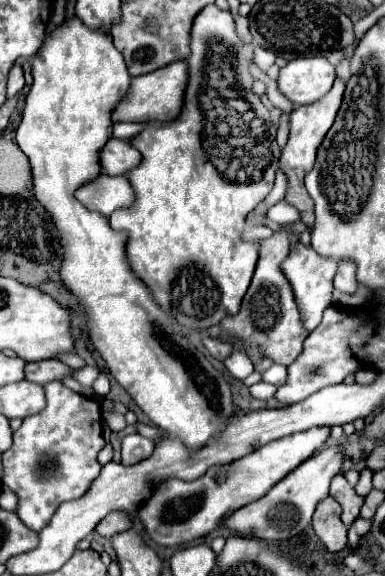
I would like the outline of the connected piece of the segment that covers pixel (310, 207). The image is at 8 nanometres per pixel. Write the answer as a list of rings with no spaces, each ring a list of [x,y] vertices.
[[[336,78],[332,90],[326,96],[322,96],[320,100],[316,100],[316,102],[312,102],[308,106],[298,106],[290,114],[290,138],[288,138],[288,144],[282,148],[282,156],[280,156],[278,166],[288,178],[288,190],[286,190],[284,202],[294,206],[300,212],[302,222],[308,224],[308,226],[314,226],[316,216],[314,216],[314,200],[310,198],[310,194],[304,188],[304,176],[314,166],[318,146],[324,140],[326,132],[330,130],[330,126],[332,126],[332,122],[336,118],[336,112],[338,112],[340,102],[342,102],[342,94],[344,94],[344,82],[340,78]]]

